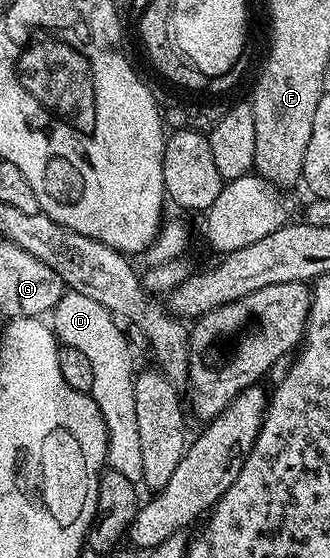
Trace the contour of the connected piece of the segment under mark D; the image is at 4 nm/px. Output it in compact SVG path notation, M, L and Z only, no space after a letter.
M67 290L52 311L51 318L59 342L84 354L93 368L93 386L89 396L106 422L108 467L130 480L140 481L143 471L138 441L135 372L127 340L114 321L114 315L93 298Z

